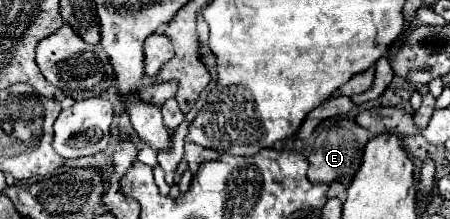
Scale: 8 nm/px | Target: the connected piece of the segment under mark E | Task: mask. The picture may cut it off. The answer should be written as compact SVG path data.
M347 121L347 125L335 125L331 129L323 129L313 145L313 151L309 153L309 171L307 177L313 183L331 183L341 181L345 185L351 183L355 171L361 165L365 143L371 139L371 133L363 127L359 127L355 121Z

